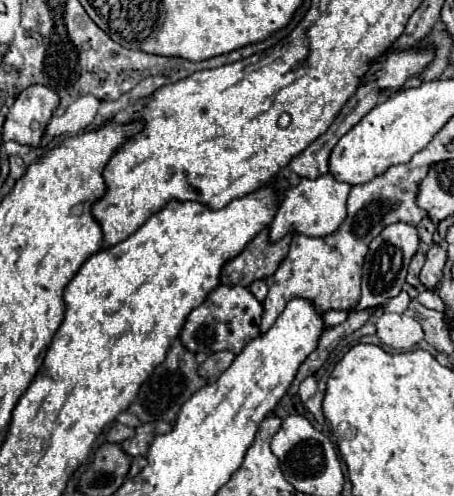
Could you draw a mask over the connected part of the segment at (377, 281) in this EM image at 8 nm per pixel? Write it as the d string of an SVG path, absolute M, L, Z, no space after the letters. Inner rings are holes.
M393 223L385 227L369 245L369 253L365 255L365 267L363 267L363 283L361 283L361 301L357 303L355 309L369 309L369 307L379 307L385 305L389 297L399 295L405 283L407 267L411 257L415 255L419 245L419 235L413 225L407 223Z

